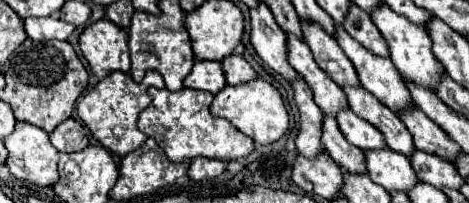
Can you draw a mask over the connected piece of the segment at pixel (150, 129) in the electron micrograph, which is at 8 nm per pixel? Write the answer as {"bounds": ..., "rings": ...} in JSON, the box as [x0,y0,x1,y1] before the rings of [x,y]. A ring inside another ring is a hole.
{"bounds":[139,87,253,163],"rings":[[[149,87],[149,95],[151,103],[139,115],[139,131],[145,133],[147,137],[153,137],[171,161],[179,163],[183,159],[195,157],[233,161],[247,157],[253,151],[253,141],[249,137],[243,137],[243,133],[231,129],[229,121],[223,121],[221,117],[213,117],[209,113],[209,105],[213,101],[211,93],[193,91],[187,87],[181,91]]]}

